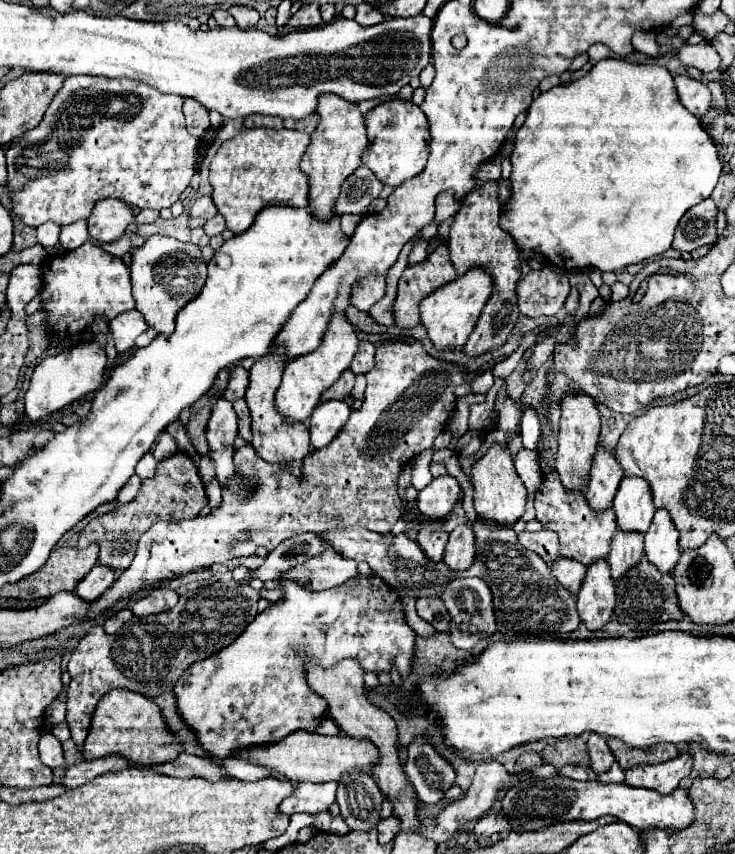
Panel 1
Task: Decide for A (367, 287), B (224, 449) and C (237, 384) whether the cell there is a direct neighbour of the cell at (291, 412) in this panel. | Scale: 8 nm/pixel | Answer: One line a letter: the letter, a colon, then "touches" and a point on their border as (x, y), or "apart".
A: touches (350, 297)
B: apart
C: apart

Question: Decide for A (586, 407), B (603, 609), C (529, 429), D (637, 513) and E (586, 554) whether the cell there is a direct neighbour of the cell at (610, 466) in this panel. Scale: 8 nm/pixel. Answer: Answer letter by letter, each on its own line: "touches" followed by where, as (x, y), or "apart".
A: touches (590, 464)
B: apart
C: apart
D: touches (616, 490)
E: touches (590, 504)

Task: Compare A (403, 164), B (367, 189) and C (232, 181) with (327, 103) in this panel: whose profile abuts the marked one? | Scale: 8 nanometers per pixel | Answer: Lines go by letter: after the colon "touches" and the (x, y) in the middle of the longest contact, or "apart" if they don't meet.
A: touches (367, 138)
B: touches (341, 187)
C: touches (302, 170)

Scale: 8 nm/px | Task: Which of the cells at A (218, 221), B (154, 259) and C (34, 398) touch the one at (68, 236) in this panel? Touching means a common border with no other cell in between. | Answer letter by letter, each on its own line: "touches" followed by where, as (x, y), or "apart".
A: apart
B: apart
C: apart

